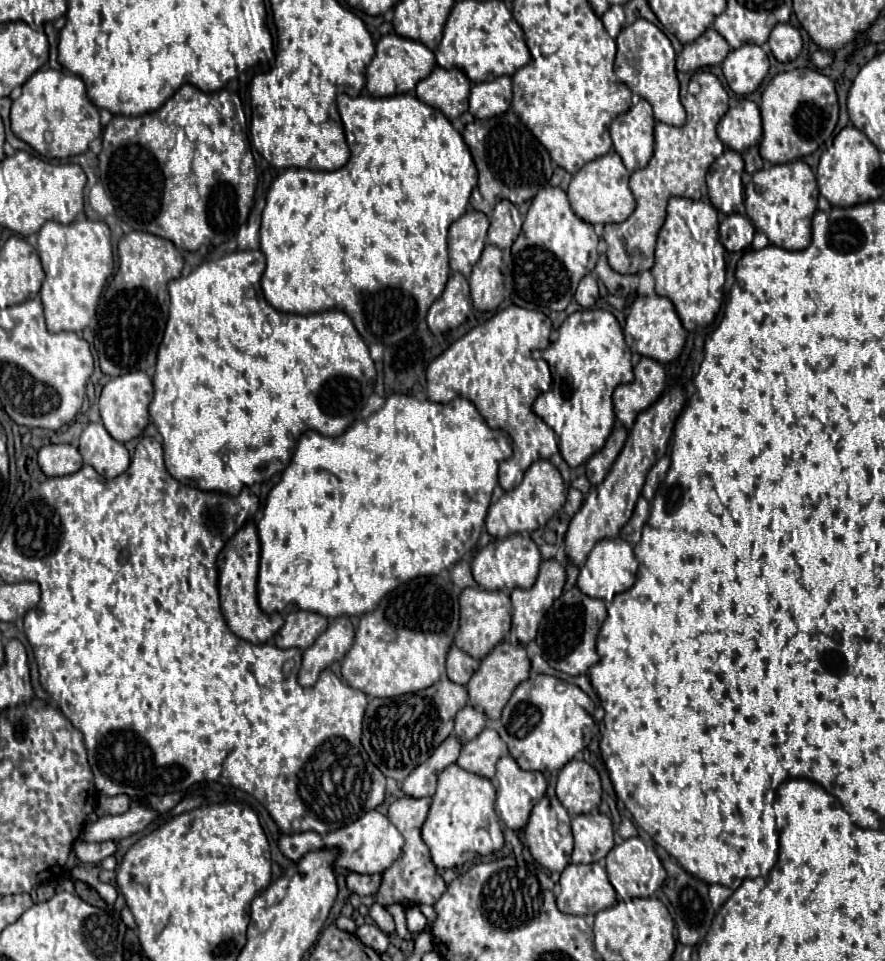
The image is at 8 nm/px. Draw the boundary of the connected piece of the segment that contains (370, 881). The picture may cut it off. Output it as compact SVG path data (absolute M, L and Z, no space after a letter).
M348 873L346 885L350 891L356 891L358 895L374 895L378 891L380 875L360 875L360 873Z

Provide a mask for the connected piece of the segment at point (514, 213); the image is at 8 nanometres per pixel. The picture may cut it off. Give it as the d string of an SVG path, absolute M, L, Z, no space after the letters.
M504 199L494 209L490 229L488 229L488 241L498 249L502 249L507 256L511 256L512 243L520 235L522 225L518 208Z

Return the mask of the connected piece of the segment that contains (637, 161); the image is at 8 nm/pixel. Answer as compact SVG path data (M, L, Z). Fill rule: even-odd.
M640 99L626 113L620 113L610 125L610 135L626 169L644 169L654 151L654 115L650 103Z

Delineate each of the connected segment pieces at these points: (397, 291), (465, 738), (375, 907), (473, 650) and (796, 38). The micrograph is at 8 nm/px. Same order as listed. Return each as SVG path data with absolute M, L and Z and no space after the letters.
M344 93L338 95L338 111L344 123L346 141L350 145L350 159L344 167L336 171L310 171L310 169L286 169L274 183L266 195L266 205L261 214L260 225L260 251L266 257L266 271L262 275L262 291L268 303L286 313L320 313L328 309L344 311L356 325L358 333L366 343L398 343L398 339L406 339L414 327L426 317L430 303L442 295L446 281L450 276L448 256L448 230L450 223L456 221L468 205L470 193L476 185L476 167L472 161L472 155L460 137L460 133L452 127L452 123L432 107L426 107L416 95L404 93L404 95L392 95L392 97L348 97Z
M466 705L462 711L458 711L456 715L456 723L454 723L454 735L462 741L468 743L470 739L474 739L486 725L486 715L478 709L474 709L472 705Z
M372 903L372 907L369 908L369 915L384 933L394 933L394 919L382 905Z
M466 588L460 593L460 629L454 637L458 649L466 651L474 659L484 659L500 641L506 639L510 631L512 605L510 595L504 591L487 591Z
M778 23L778 27L774 27L774 31L770 33L768 43L770 43L774 57L782 63L794 61L802 51L800 31L792 27L790 23Z

